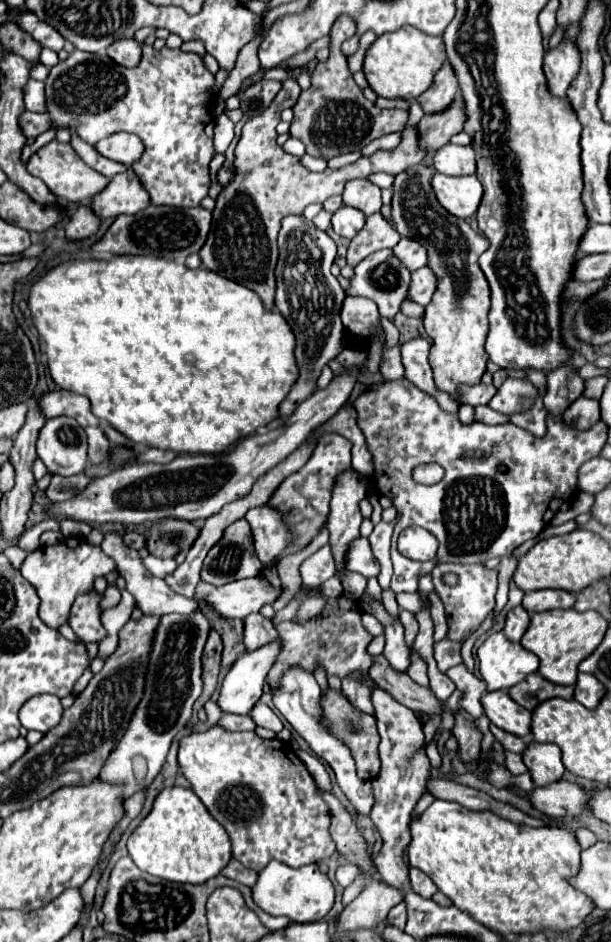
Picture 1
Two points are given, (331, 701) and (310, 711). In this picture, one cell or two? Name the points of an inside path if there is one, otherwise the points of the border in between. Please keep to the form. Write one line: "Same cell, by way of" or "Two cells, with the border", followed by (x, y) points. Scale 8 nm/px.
Two cells, with the border (322, 695), (319, 701), (321, 706), (320, 723), (326, 727), (326, 730), (334, 738), (344, 742), (351, 750), (359, 777)

